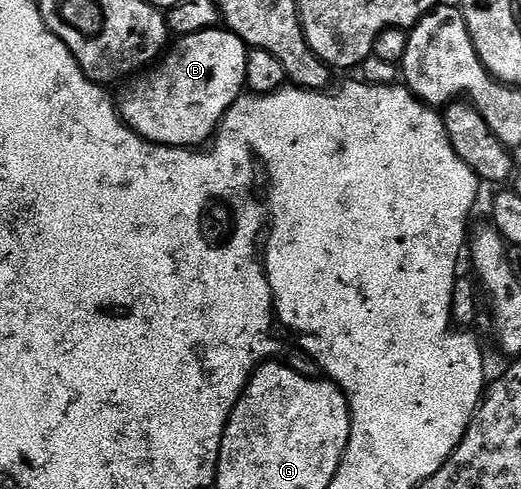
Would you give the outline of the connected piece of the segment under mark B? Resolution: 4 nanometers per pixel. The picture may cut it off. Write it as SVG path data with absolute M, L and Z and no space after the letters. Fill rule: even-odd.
M222 26L210 27L201 33L178 36L166 48L162 58L150 69L132 78L126 84L128 87L124 89L123 96L118 96L117 110L123 122L148 143L160 143L162 147L202 148L203 142L206 139L208 142L218 131L223 114L244 94L247 85L245 65L248 50L245 40Z

